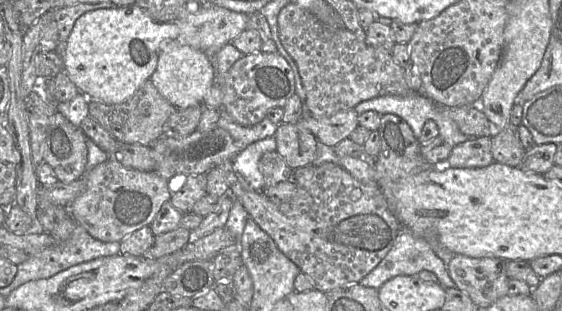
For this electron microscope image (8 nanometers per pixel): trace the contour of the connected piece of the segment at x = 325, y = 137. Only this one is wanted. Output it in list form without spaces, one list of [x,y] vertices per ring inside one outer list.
[[[354,109],[339,111],[326,118],[316,118],[307,111],[296,124],[309,129],[317,140],[330,147],[348,138],[359,126],[358,113]]]

